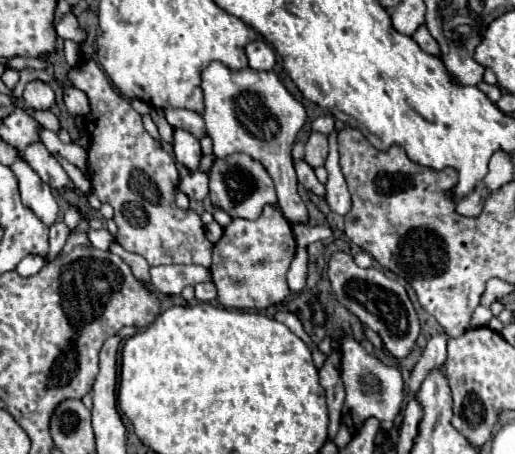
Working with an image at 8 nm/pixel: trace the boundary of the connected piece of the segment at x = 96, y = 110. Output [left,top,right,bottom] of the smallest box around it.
[68,60,212,268]

